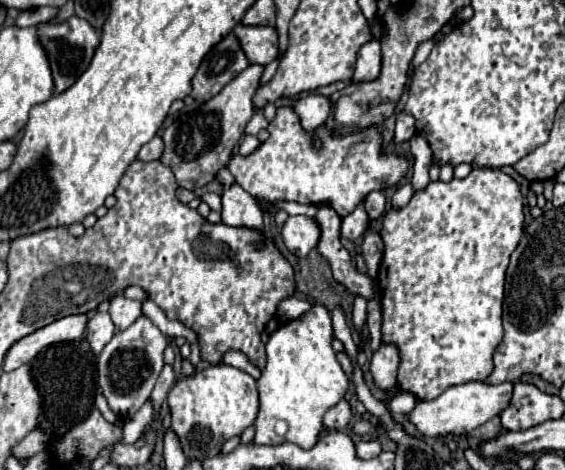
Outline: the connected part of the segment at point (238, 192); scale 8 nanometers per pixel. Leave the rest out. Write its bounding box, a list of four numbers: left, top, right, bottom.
[221,185,263,229]

